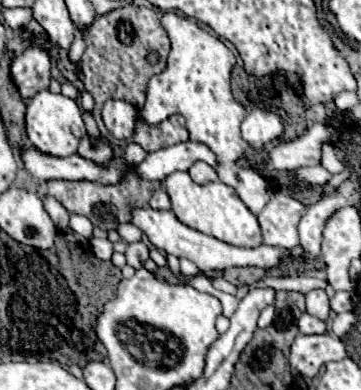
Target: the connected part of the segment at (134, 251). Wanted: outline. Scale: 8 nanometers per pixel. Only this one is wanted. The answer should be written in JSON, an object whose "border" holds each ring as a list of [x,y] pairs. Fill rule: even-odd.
{"border":[[[141,240],[139,242],[131,242],[131,244],[127,244],[125,256],[127,256],[127,264],[129,266],[141,268],[143,262],[149,258],[149,248]]]}

